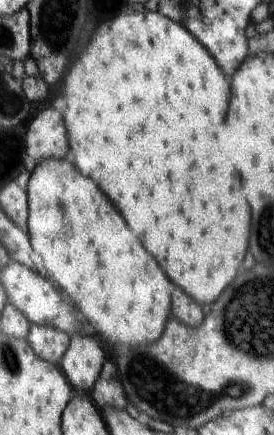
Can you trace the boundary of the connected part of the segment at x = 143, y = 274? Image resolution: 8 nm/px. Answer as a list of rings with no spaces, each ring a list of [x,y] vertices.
[[[45,159],[36,163],[26,186],[28,202],[27,234],[35,252],[41,255],[50,280],[55,280],[69,301],[87,320],[91,332],[99,333],[115,348],[143,346],[161,338],[167,314],[171,315],[173,284],[167,280],[155,258],[143,248],[135,250],[133,232],[123,222],[115,206],[99,188],[79,174],[67,160]]]

